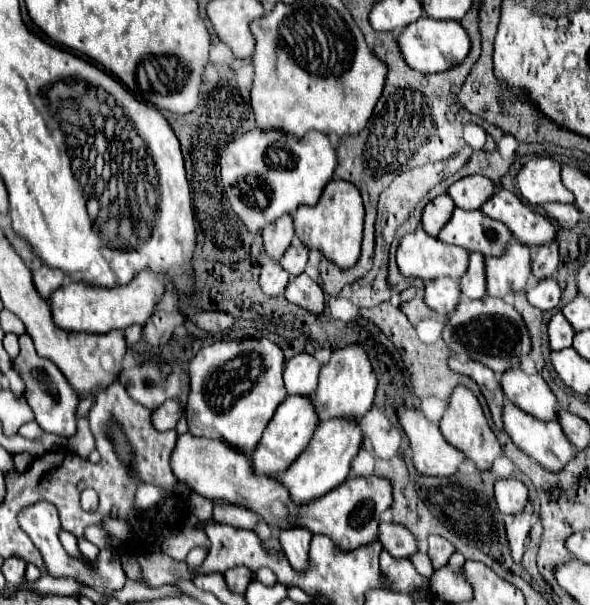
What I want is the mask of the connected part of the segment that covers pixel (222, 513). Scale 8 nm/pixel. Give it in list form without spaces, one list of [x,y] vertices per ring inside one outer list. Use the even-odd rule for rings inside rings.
[[[213,507],[213,519],[217,523],[225,523],[225,525],[235,525],[235,527],[245,527],[245,529],[253,529],[257,525],[257,521],[261,521],[259,515],[253,515],[251,511],[245,511],[245,507]]]

